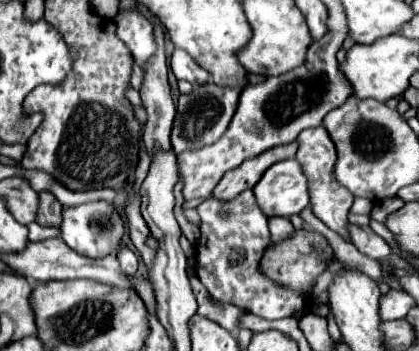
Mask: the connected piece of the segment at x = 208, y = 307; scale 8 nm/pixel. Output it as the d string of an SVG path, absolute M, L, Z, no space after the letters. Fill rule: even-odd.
M189 275L189 281L191 281L191 287L193 287L193 293L197 297L197 303L199 303L199 309L197 313L201 317L207 317L215 323L219 323L221 327L229 329L233 335L237 335L239 331L239 321L243 315L247 315L247 311L243 311L241 307L235 307L231 303L215 303L211 299L211 295L207 295L207 289L199 283L197 275Z

